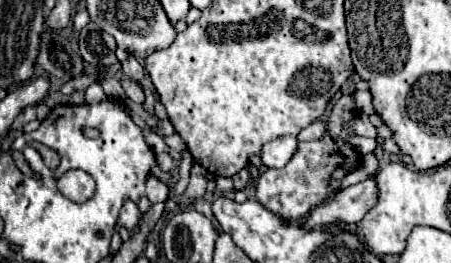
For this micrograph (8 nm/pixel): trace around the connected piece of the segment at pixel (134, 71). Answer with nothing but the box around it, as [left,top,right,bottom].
[121,55,143,81]

